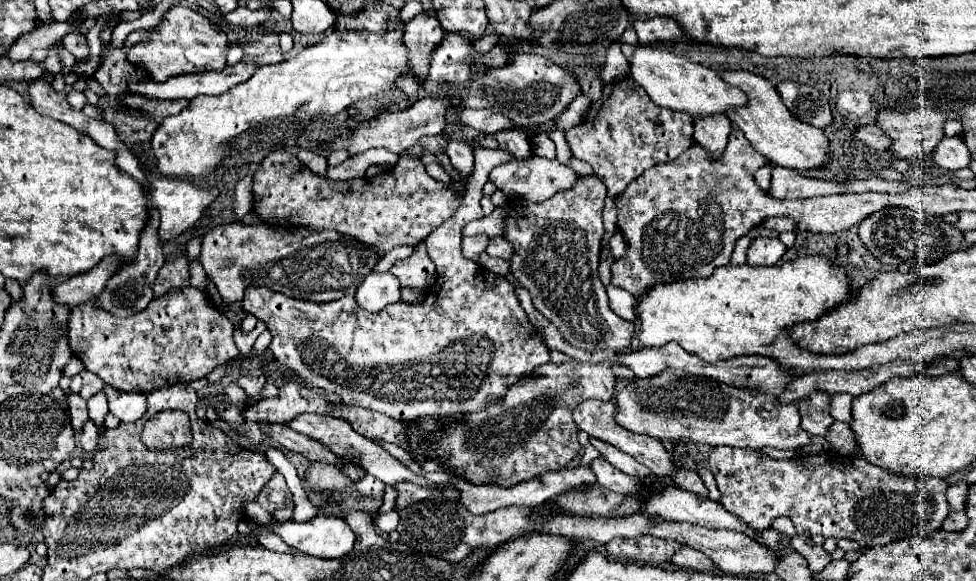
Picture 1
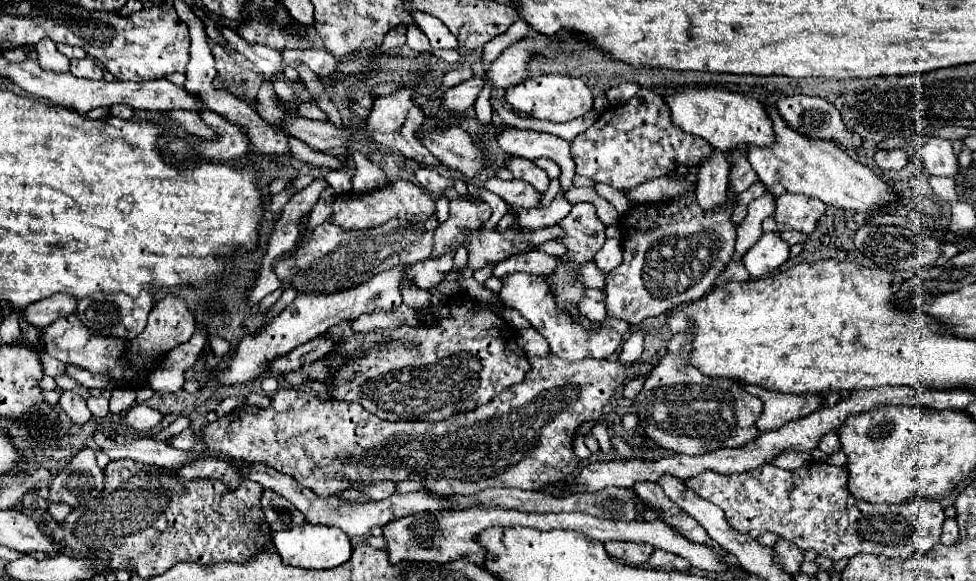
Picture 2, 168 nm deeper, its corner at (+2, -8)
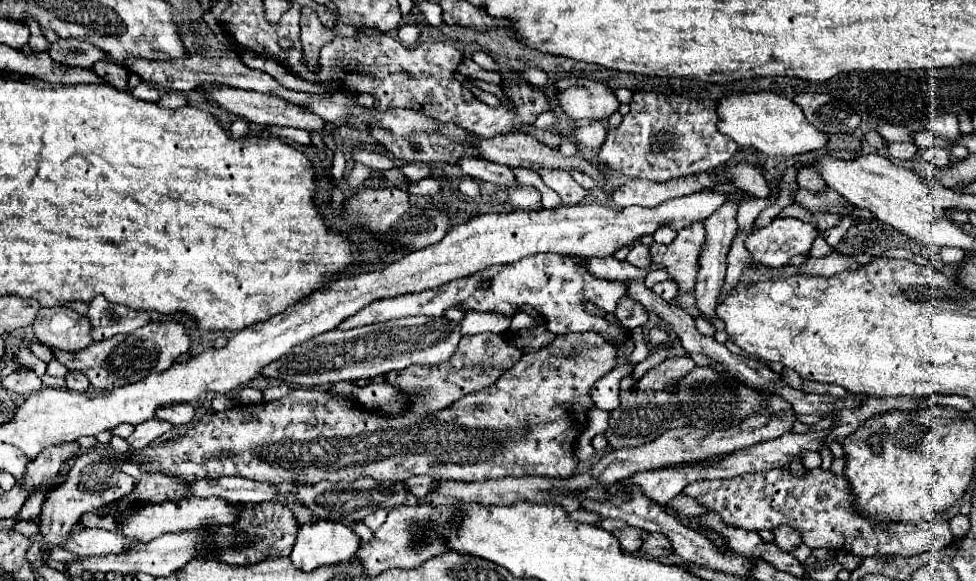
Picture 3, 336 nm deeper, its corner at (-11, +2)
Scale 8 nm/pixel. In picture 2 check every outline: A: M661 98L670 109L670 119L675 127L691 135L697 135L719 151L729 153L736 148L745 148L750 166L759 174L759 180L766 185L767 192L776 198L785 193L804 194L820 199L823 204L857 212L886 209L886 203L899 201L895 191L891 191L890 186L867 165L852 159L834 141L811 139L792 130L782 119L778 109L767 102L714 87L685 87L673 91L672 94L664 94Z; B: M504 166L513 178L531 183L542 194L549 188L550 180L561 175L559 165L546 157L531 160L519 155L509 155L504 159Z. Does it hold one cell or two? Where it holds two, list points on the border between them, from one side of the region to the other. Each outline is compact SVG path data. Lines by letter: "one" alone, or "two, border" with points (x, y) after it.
A: two, border (763, 102), (763, 108), (772, 123), (772, 141), (768, 145), (748, 144), (744, 147)
B: two, border (532, 161), (547, 174), (549, 180)

